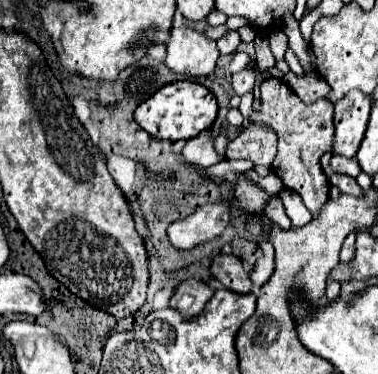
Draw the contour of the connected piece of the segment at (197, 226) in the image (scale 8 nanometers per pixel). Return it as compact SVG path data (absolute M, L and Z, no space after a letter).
M229 201L207 203L199 207L191 217L175 221L167 229L173 247L191 249L203 241L217 237L229 223L229 209L231 209Z

